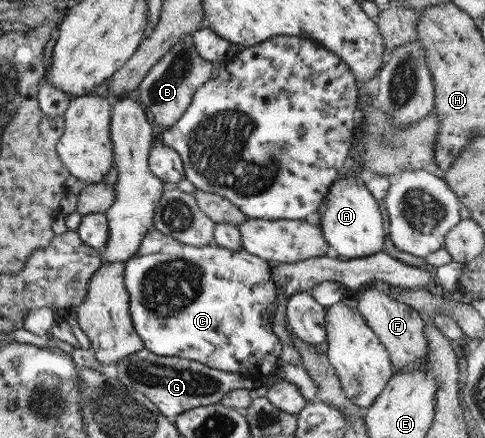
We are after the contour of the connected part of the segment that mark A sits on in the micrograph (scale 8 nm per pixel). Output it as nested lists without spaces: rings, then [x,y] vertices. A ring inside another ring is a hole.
[[[342,175],[337,178],[328,193],[324,195],[320,229],[324,240],[331,252],[341,259],[368,257],[382,252],[384,229],[382,229],[382,215],[378,203],[366,189],[364,181],[359,177]]]

